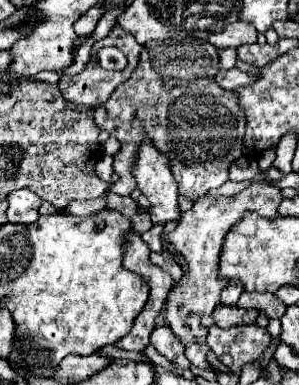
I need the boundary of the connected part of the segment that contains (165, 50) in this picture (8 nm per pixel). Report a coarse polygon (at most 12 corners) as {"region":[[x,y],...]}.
{"region":[[205,39],[143,45],[131,79],[93,109],[121,143],[129,195],[145,135],[179,195],[199,199],[243,157],[245,117],[213,85]]}

